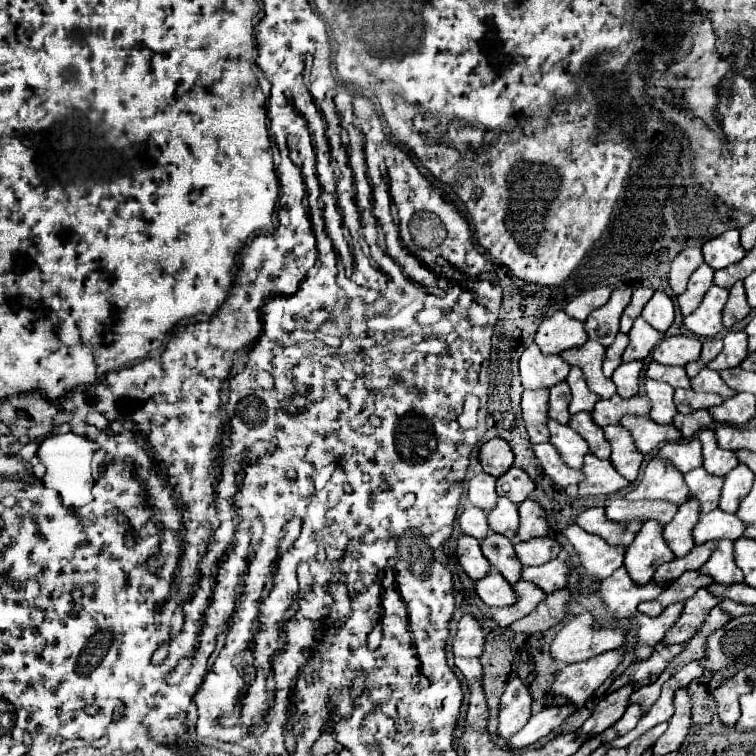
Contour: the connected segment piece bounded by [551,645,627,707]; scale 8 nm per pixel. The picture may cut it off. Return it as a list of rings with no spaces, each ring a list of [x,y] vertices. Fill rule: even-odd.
[[[625,645],[621,649],[613,649],[601,655],[595,655],[587,661],[579,661],[573,665],[567,665],[553,683],[551,693],[565,697],[575,707],[583,707],[587,699],[599,689],[599,685],[617,669],[617,665],[623,661]]]

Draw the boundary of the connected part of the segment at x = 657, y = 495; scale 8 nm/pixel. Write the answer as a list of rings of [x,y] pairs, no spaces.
[[[651,459],[647,463],[647,469],[643,471],[643,477],[635,489],[631,489],[625,495],[627,501],[637,499],[663,499],[681,505],[685,499],[689,499],[689,487],[685,487],[683,473],[679,473],[671,463],[665,463],[665,459]]]

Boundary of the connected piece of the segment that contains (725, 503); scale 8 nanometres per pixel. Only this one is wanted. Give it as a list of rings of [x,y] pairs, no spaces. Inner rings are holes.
[[[743,463],[737,465],[733,471],[729,471],[725,475],[719,509],[727,511],[727,513],[735,513],[741,499],[745,499],[745,495],[749,495],[749,487],[753,485],[753,479],[755,479],[753,471],[749,471],[749,467],[745,467]]]

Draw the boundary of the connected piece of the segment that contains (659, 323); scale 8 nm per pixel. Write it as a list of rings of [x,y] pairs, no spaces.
[[[655,291],[655,295],[647,303],[647,307],[643,309],[641,317],[649,325],[653,325],[657,331],[665,333],[673,323],[673,301],[671,301],[671,297],[663,291]]]

